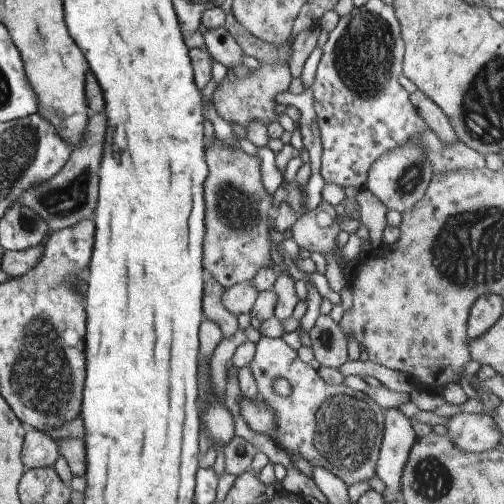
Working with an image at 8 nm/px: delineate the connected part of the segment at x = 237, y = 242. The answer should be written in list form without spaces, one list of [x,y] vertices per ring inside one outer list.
[[[215,136],[210,143],[205,142],[205,146],[208,173],[203,186],[205,238],[201,264],[225,290],[240,282],[251,282],[259,268],[280,268],[275,248],[269,241],[269,226],[266,222],[271,195],[262,185],[257,156],[247,155],[239,147],[222,145]]]

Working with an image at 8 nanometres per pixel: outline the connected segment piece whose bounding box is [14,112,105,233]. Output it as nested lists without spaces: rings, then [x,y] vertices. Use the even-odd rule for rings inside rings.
[[[89,114],[87,134],[83,134],[83,146],[75,148],[67,162],[57,174],[49,180],[33,185],[21,193],[14,203],[23,203],[36,212],[47,223],[49,233],[58,231],[89,218],[97,200],[97,178],[99,178],[99,160],[105,134],[105,114]]]

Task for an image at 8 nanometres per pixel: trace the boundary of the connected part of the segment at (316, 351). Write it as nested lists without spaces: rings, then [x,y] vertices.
[[[318,315],[308,337],[314,358],[321,366],[338,369],[348,361],[346,336],[329,315]]]

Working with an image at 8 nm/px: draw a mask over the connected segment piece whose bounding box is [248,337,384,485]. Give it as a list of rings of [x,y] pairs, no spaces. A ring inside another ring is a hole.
[[[259,337],[248,367],[259,400],[273,413],[275,445],[280,445],[285,453],[298,454],[311,467],[330,470],[346,485],[366,481],[375,474],[384,412],[370,396],[342,384],[325,383],[311,365],[297,358],[297,353],[281,337]],[[275,378],[289,382],[289,394],[281,396],[273,391],[271,382]]]

